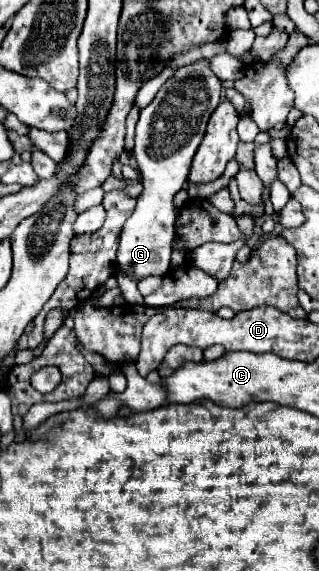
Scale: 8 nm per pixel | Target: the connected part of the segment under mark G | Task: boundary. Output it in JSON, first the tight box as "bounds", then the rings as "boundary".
{"bounds":[118,58,222,280],"boundary":[[[202,58],[194,64],[182,66],[140,112],[140,120],[136,124],[136,146],[132,152],[142,172],[144,192],[138,196],[136,210],[120,232],[118,246],[118,268],[132,280],[166,276],[170,272],[172,240],[176,238],[176,206],[172,204],[172,198],[188,180],[190,162],[204,138],[208,118],[216,110],[220,96],[222,84],[208,68],[208,60]]]}

